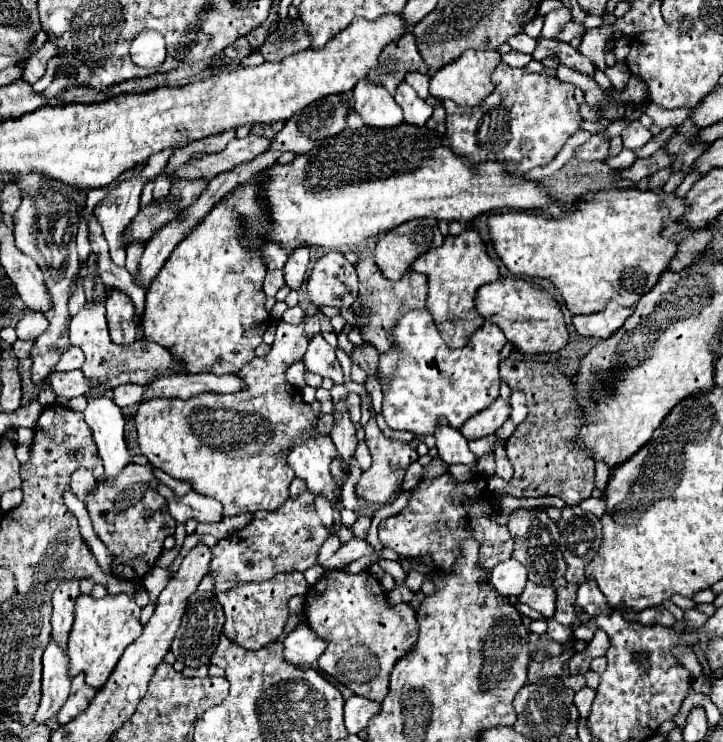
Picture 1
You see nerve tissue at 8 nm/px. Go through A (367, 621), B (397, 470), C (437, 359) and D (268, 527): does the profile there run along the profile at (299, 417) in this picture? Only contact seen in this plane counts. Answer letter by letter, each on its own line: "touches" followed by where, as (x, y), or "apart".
A: apart
B: apart
C: apart
D: touches (272, 510)

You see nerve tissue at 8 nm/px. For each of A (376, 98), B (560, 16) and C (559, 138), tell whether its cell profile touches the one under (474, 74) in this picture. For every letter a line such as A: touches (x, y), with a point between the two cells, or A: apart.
A: apart
B: apart
C: touches (480, 102)

